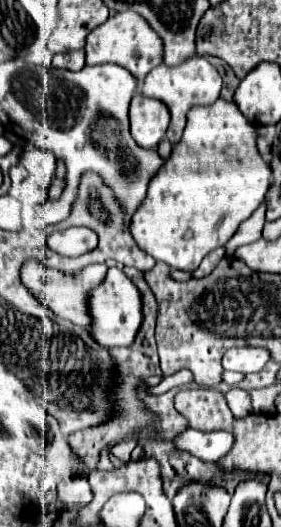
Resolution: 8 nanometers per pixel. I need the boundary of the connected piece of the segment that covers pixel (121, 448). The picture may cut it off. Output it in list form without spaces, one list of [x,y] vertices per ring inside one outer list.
[[[122,440],[122,442],[118,442],[118,444],[112,448],[112,454],[118,456],[120,460],[128,462],[128,460],[130,460],[130,452],[132,452],[136,446],[138,446],[136,440]]]

